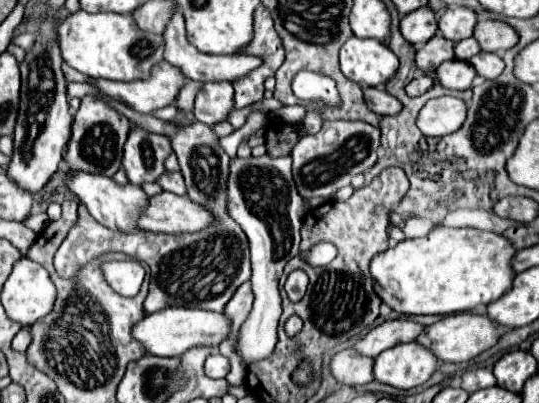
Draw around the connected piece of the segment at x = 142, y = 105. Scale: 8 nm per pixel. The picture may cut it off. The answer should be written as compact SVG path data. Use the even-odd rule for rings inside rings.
M161 62L153 66L153 74L149 80L137 80L137 82L97 80L97 86L107 96L135 108L141 114L149 114L153 110L177 102L179 90L185 86L185 76L169 62Z

